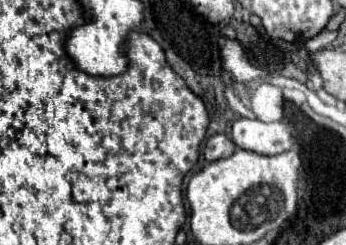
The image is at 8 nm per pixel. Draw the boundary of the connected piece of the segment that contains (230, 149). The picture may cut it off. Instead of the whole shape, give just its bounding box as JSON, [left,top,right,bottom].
[205,134,237,162]

